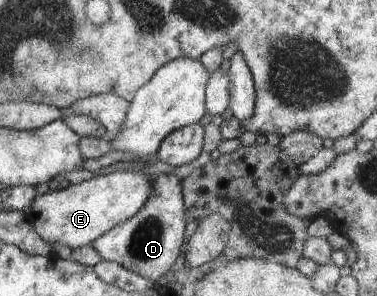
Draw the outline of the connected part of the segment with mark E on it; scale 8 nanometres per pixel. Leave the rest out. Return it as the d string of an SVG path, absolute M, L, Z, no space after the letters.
M119 170L71 185L67 189L44 191L26 213L47 243L59 242L78 250L137 216L149 204L153 192L155 186L149 173Z

